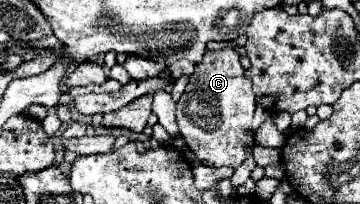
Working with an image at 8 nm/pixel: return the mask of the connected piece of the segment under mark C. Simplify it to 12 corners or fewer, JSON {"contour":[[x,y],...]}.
{"contour":[[232,46],[206,50],[178,100],[204,166],[238,168],[256,108]]}

